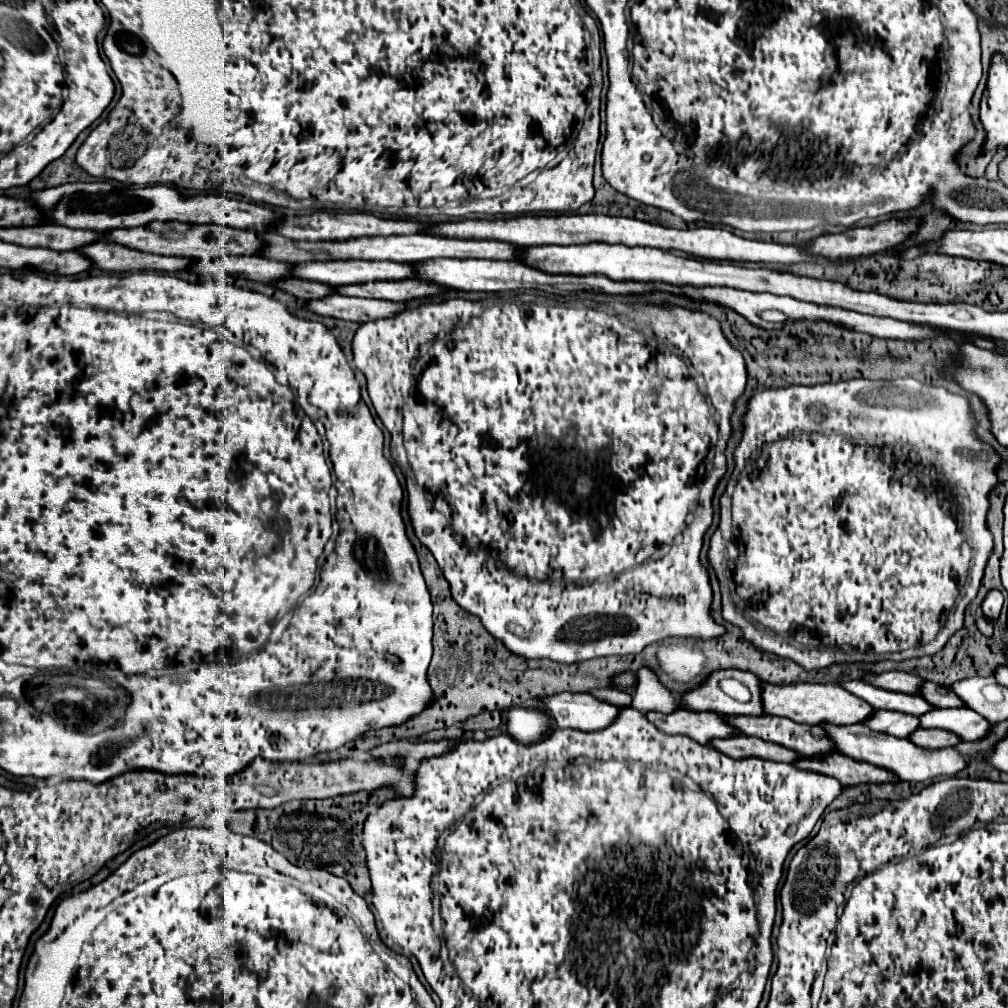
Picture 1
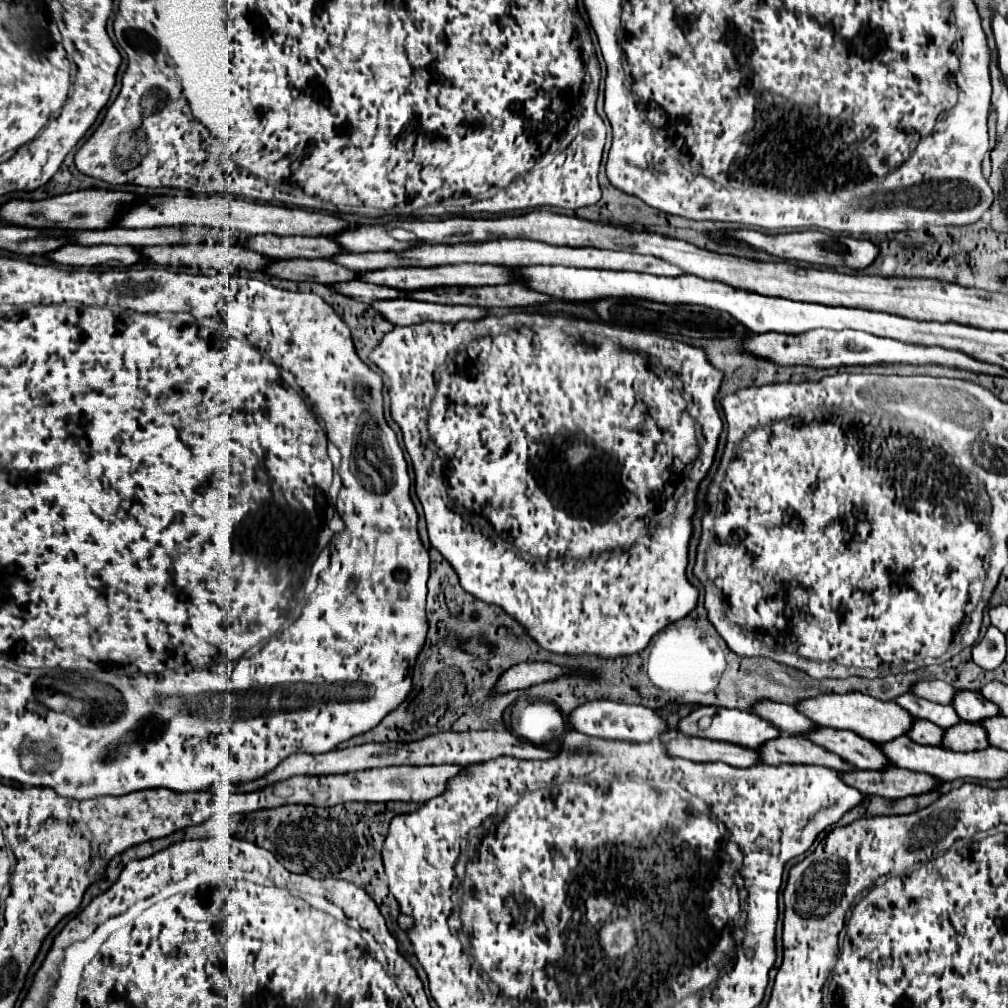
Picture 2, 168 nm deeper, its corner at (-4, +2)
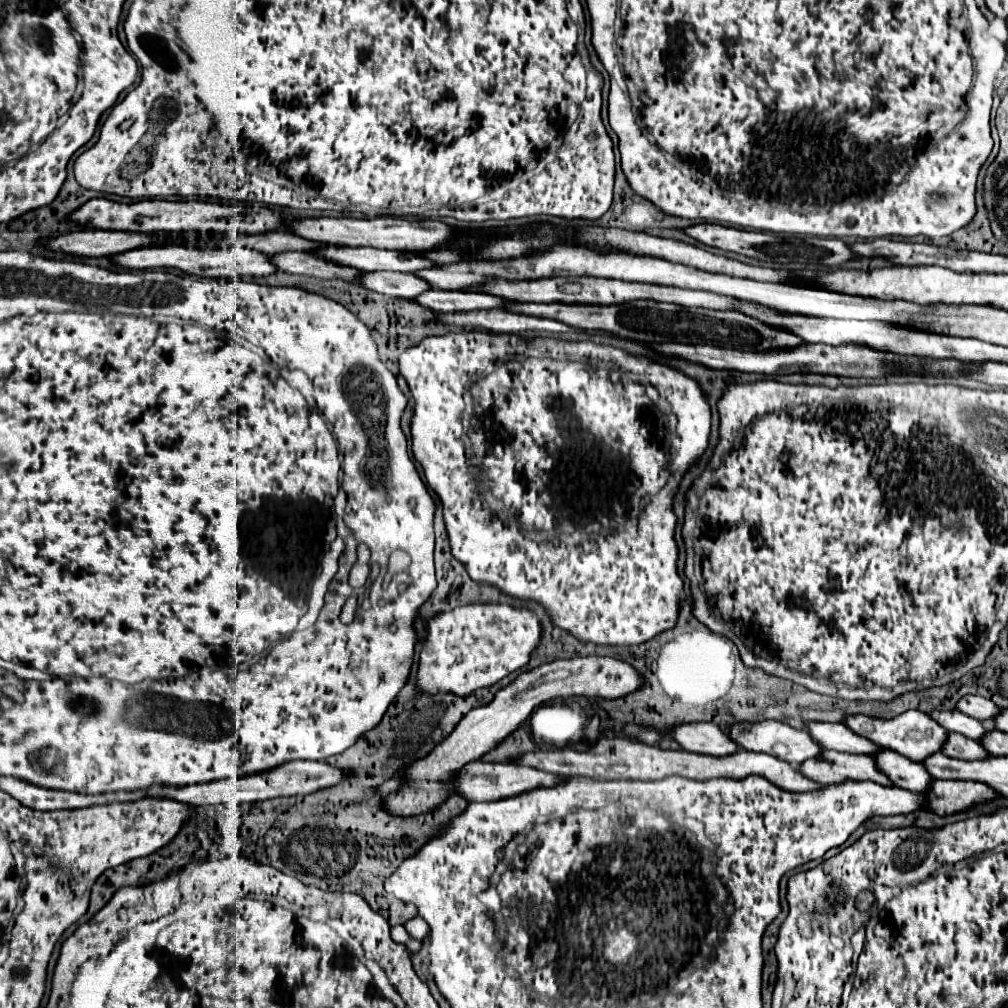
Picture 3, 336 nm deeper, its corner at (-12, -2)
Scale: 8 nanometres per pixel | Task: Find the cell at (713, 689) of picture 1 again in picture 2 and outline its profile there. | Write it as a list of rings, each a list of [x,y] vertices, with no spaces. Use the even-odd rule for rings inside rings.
[[[756,703],[750,713],[760,715],[760,719],[768,719],[784,735],[802,735],[816,727],[808,717],[798,713],[792,705],[784,703]]]

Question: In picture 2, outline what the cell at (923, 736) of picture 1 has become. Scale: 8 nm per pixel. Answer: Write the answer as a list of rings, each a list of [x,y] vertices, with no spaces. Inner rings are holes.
[[[956,723],[956,727],[944,729],[944,749],[950,751],[976,751],[976,749],[986,749],[988,739],[986,731],[978,723]]]

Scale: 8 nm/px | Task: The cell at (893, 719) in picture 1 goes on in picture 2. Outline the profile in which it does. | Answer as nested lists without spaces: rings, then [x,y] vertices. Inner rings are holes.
[[[914,719],[912,721],[912,731],[908,737],[920,745],[940,745],[942,739],[942,729],[934,723],[928,723],[926,719]]]

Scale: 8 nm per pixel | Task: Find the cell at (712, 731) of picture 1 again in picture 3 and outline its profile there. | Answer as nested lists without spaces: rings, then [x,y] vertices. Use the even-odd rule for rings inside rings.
[[[760,721],[760,723],[736,723],[734,727],[726,729],[728,735],[732,735],[732,739],[746,751],[756,751],[756,753],[768,753],[772,757],[778,757],[782,761],[788,761],[792,765],[800,765],[806,759],[814,759],[820,757],[824,747],[820,747],[820,743],[816,743],[810,733],[788,727],[786,723],[776,723],[776,721]]]

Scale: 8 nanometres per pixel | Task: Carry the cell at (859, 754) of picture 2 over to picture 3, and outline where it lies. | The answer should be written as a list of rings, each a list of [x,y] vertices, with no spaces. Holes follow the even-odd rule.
[[[890,749],[880,751],[880,755],[876,755],[874,759],[896,787],[902,787],[914,793],[928,791],[928,783],[932,783],[932,775],[928,775],[922,763],[910,761],[908,757],[902,757],[900,753]]]

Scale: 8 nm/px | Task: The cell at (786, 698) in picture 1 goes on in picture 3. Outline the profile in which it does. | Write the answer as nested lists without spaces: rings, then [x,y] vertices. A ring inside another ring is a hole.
[[[906,711],[894,719],[888,719],[888,721],[882,721],[882,719],[874,719],[874,717],[866,717],[866,715],[856,715],[856,717],[848,717],[844,721],[844,725],[848,725],[854,733],[886,747],[886,749],[892,749],[916,763],[922,763],[928,755],[932,753],[940,753],[942,751],[942,745],[946,743],[946,737],[950,731],[946,731],[944,727],[940,727],[930,715],[922,713],[922,711]]]

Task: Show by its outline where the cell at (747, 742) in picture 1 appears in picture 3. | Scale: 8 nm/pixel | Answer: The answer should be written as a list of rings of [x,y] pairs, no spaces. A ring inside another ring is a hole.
[[[824,751],[820,757],[804,761],[798,769],[810,779],[816,779],[818,783],[824,783],[824,785],[844,783],[846,779],[874,781],[884,787],[892,785],[892,781],[878,769],[874,757],[870,755]]]

